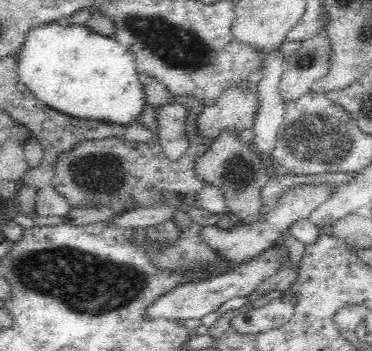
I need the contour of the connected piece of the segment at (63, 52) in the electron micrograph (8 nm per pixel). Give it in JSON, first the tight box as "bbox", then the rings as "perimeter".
{"bbox":[17,21,144,126],"perimeter":[[[52,21],[48,24],[33,26],[27,32],[19,58],[17,60],[19,79],[30,89],[30,92],[50,108],[80,119],[101,120],[108,124],[122,126],[134,124],[144,107],[144,91],[140,83],[138,71],[135,69],[134,53],[127,45],[123,45],[103,34],[98,34],[85,24],[66,25],[64,21]]]}

